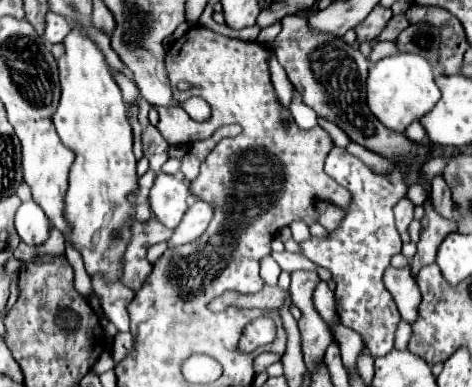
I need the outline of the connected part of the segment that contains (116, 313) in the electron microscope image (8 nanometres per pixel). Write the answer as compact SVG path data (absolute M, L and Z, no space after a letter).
M91 277L93 279L93 291L101 303L101 309L105 317L119 329L119 331L129 331L129 313L127 305L133 301L135 291L127 289L123 283L105 283L101 277Z

